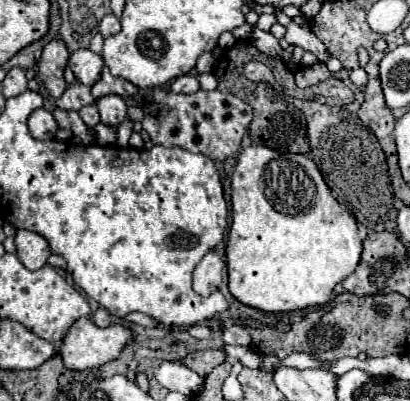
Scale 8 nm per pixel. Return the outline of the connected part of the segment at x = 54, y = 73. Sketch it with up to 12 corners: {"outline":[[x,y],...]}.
{"outline":[[55,36],[37,62],[37,72],[53,98],[65,90],[63,70],[69,50]]}

